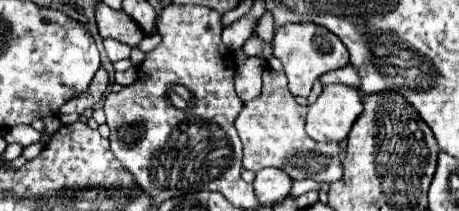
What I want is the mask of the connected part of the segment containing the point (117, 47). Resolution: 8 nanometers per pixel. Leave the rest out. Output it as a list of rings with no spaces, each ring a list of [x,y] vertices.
[[[105,39],[105,51],[109,55],[111,61],[119,61],[119,59],[129,59],[129,53],[131,53],[131,47],[121,43],[121,41],[115,41],[115,39]]]

